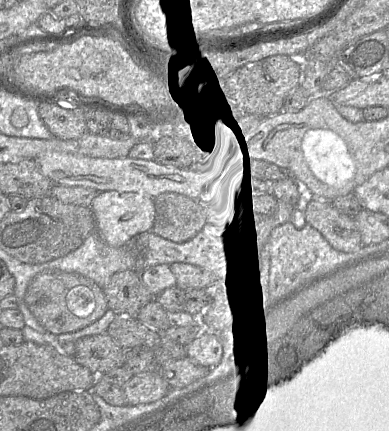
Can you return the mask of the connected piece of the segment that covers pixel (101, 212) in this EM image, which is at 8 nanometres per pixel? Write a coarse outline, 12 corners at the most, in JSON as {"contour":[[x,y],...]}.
{"contour":[[99,191],[96,230],[110,246],[150,231],[155,202],[141,191]]}

